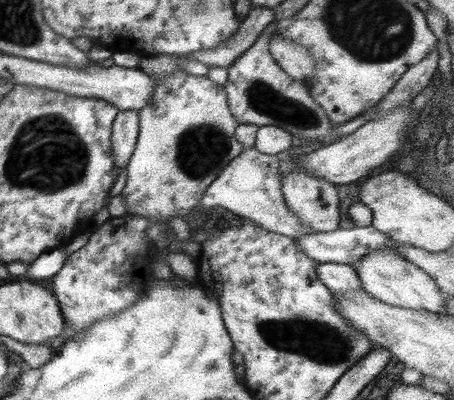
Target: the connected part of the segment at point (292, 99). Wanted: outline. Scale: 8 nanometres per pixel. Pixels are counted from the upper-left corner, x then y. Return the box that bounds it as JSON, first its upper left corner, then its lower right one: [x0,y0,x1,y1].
[226,24,336,142]

